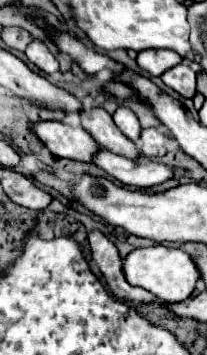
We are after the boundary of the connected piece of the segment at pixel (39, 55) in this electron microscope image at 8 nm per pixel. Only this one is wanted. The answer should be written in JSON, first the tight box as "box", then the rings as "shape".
{"box":[26,41,58,75],"shape":[[[32,41],[28,47],[26,47],[26,57],[36,65],[36,67],[40,67],[42,71],[46,71],[48,75],[50,73],[54,73],[54,71],[58,71],[58,61],[56,61],[56,57],[50,53],[50,49],[46,47],[46,43],[44,41]]]}

